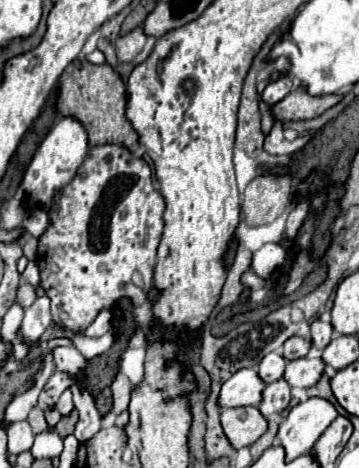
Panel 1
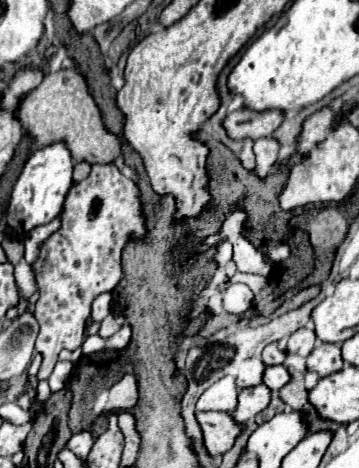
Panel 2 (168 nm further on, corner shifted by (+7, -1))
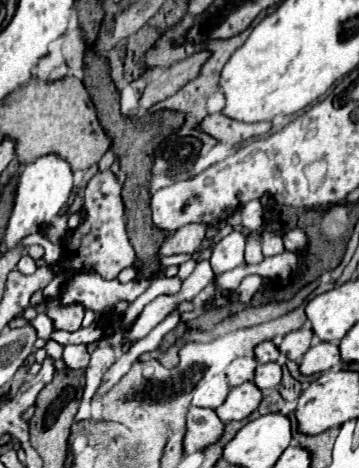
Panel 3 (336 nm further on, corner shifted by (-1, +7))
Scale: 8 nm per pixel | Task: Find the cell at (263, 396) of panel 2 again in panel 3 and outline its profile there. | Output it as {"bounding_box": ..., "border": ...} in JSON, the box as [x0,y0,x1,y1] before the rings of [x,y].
{"bounding_box":[216,382,264,422],"border":[[[244,382],[244,384],[240,384],[240,386],[230,390],[226,402],[216,408],[216,414],[224,422],[244,420],[244,418],[248,418],[258,408],[262,398],[264,396],[262,396],[260,388],[256,388],[256,384]]]}

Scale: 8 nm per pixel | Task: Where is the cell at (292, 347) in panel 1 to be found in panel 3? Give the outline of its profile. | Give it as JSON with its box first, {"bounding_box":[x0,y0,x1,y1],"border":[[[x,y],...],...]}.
{"bounding_box":[256,340,280,364],"border":[[[270,340],[256,346],[256,358],[258,358],[260,364],[264,364],[264,362],[274,362],[278,356],[280,356],[280,350],[278,350],[278,346],[274,346],[274,342],[270,342]]]}

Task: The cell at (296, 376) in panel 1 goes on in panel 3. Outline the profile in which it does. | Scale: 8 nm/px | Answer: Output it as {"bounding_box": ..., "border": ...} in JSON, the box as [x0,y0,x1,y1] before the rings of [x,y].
{"bounding_box":[256,362,282,390],"border":[[[268,362],[268,364],[258,364],[256,368],[256,386],[260,390],[270,390],[270,388],[278,388],[282,380],[282,366],[276,362]]]}

